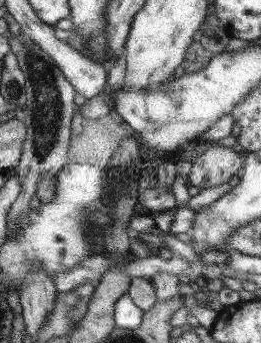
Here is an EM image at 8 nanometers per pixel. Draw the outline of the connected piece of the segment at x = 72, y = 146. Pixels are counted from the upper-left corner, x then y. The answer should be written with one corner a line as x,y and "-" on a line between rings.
115,113
102,120
84,120
83,127
84,130
70,140
67,152
70,163
92,164
100,168
106,168
112,154
116,152
116,148
122,140
126,140
126,138
134,138
135,140
135,138
138,138
138,133
121,118
117,117

